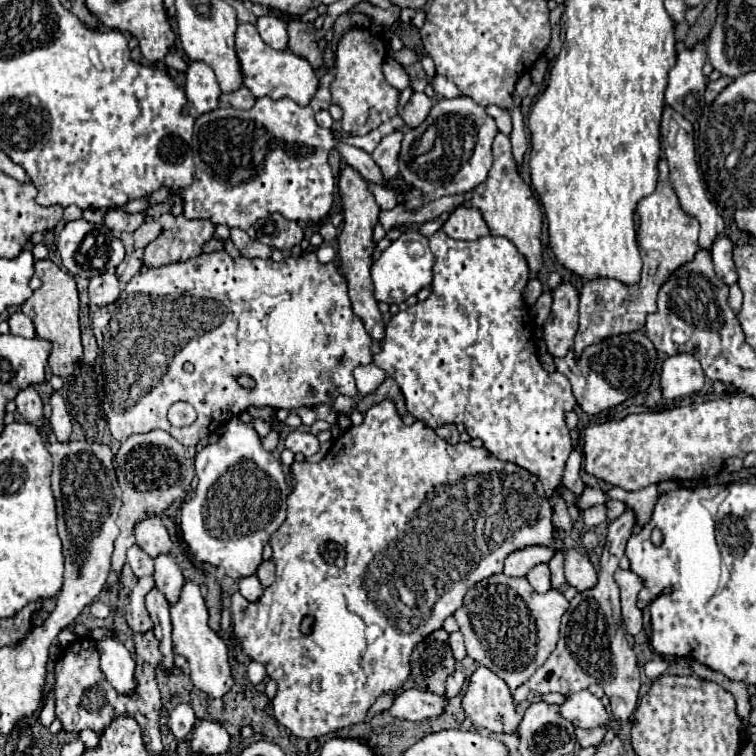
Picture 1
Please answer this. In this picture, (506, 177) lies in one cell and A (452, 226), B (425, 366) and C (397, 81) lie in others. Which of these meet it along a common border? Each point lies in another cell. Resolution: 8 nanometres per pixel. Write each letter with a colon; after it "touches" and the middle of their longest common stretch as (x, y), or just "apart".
A: touches (480, 214)
B: touches (516, 248)
C: apart

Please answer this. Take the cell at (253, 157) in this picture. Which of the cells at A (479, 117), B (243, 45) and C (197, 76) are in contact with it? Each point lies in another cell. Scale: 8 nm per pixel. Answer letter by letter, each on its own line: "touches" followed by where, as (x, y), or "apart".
A: touches (406, 182)
B: touches (283, 98)
C: touches (208, 111)

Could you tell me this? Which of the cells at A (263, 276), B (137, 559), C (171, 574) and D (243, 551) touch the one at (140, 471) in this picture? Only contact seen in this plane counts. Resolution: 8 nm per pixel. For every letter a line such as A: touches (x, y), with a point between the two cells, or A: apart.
A: touches (162, 430)
B: touches (126, 553)
C: apart
D: touches (193, 464)

